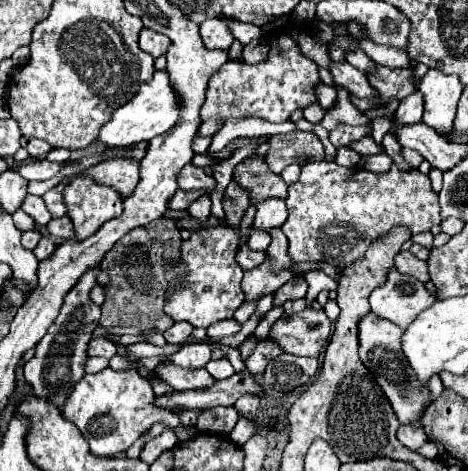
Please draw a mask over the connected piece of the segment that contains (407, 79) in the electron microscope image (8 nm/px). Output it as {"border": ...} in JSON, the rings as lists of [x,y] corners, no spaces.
{"border":[[[376,64],[374,74],[368,76],[368,82],[374,90],[378,90],[378,98],[382,104],[392,98],[404,100],[408,94],[416,92],[414,68],[388,68]]]}

